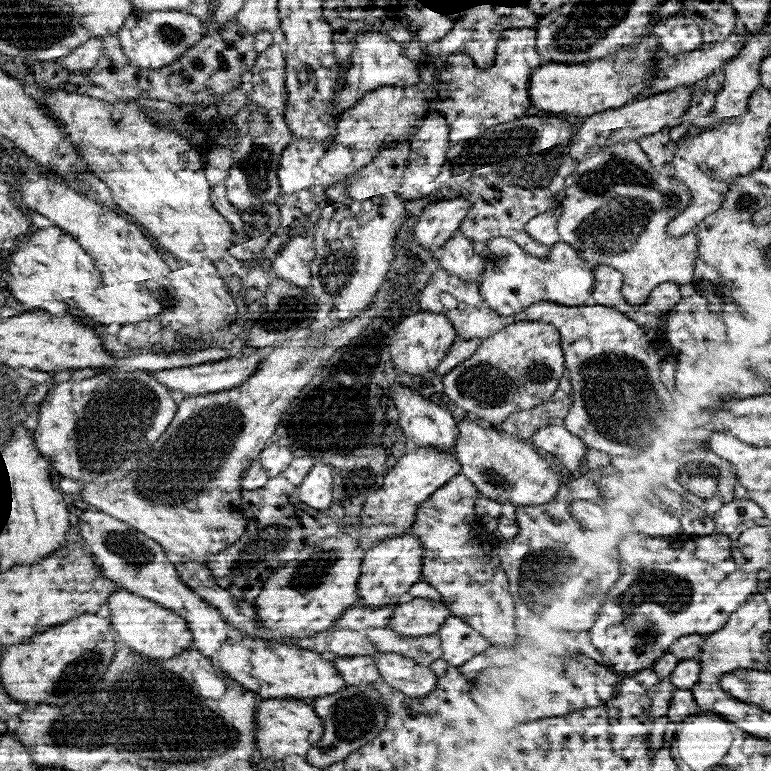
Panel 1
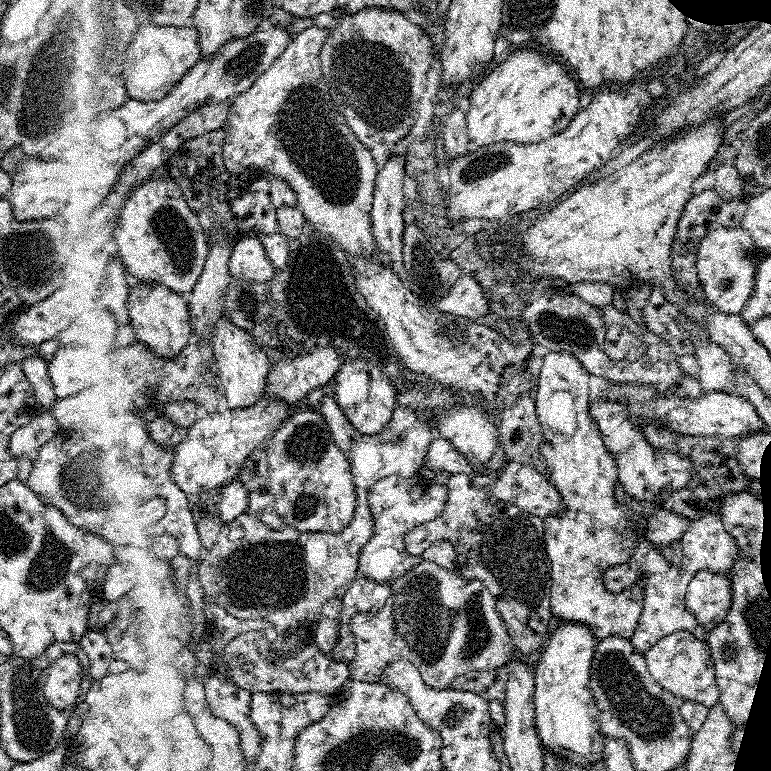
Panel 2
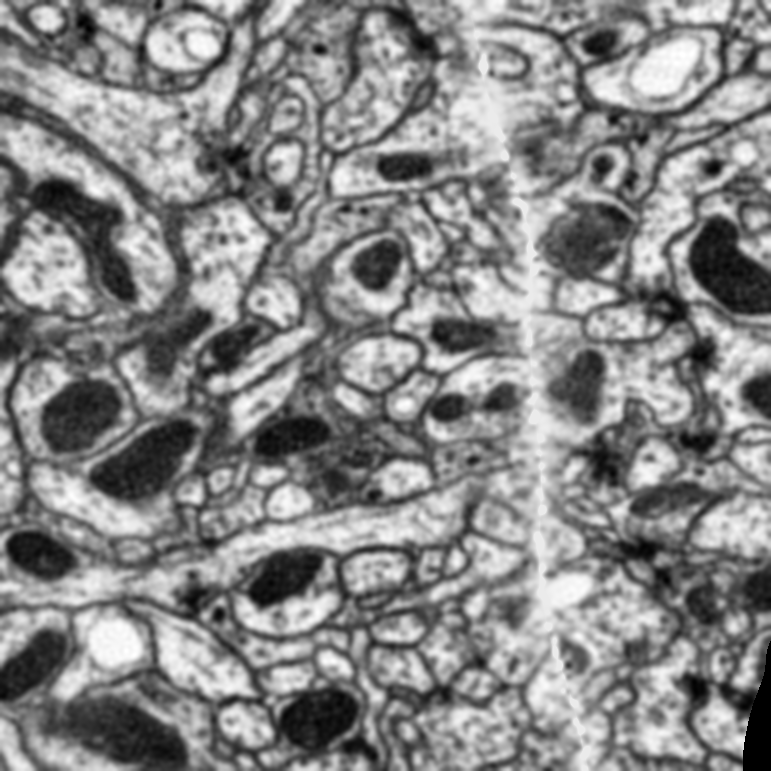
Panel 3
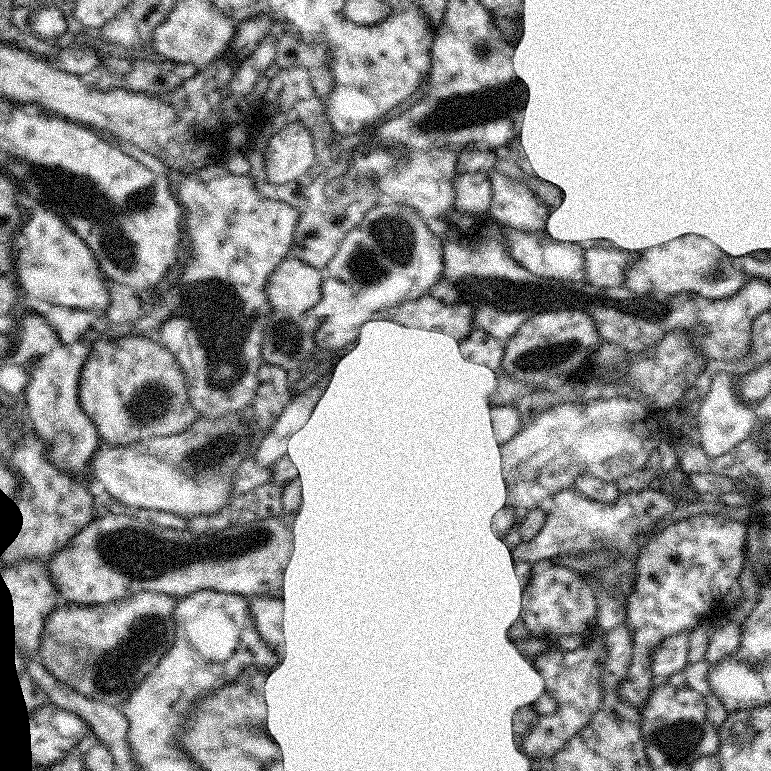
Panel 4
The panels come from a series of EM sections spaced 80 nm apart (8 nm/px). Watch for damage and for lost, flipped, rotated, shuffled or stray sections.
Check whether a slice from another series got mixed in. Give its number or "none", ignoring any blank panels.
none

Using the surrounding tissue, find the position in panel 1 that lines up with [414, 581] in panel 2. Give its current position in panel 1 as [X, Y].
[584, 244]

